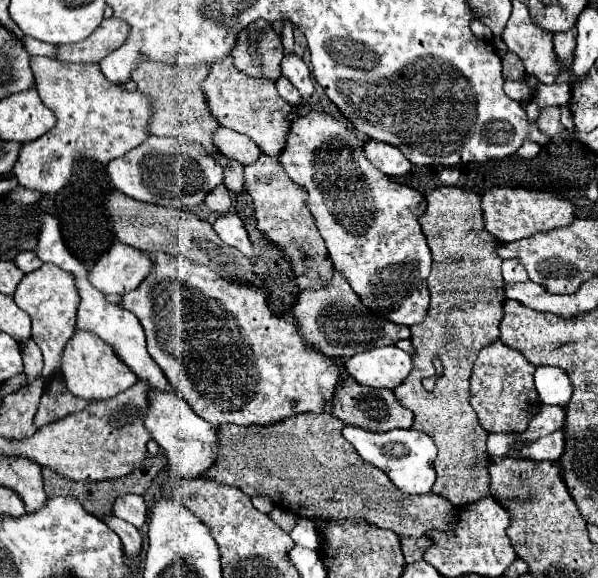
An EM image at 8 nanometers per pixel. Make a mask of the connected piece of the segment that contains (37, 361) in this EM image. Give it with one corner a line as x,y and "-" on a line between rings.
32,338
22,346
22,359
24,372
27,375
27,383
25,385
29,385
39,378
44,366
41,350

